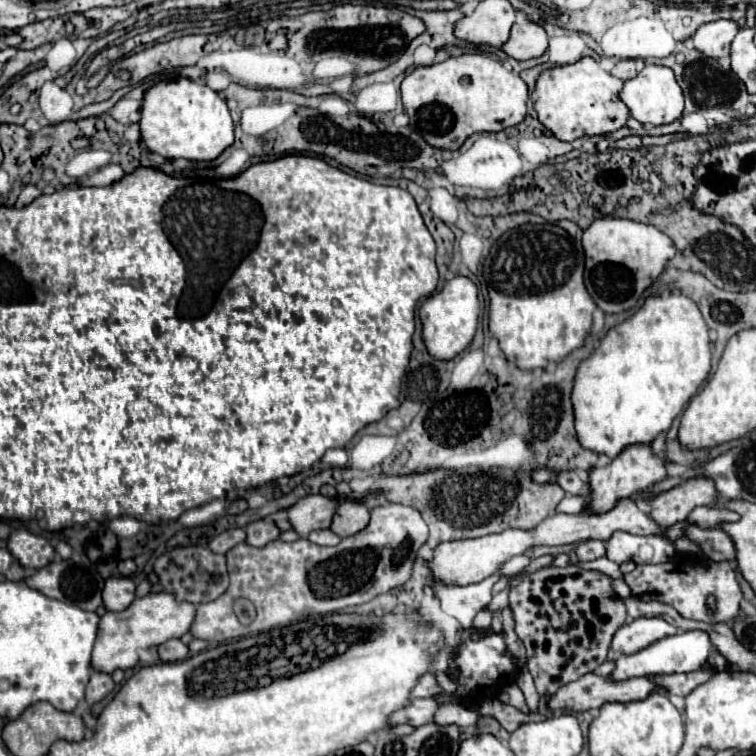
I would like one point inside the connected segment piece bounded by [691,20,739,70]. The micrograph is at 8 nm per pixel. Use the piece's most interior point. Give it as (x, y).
(712, 39)

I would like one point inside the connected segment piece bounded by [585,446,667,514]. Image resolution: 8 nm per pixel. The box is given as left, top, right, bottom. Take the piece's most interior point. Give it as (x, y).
(636, 468)

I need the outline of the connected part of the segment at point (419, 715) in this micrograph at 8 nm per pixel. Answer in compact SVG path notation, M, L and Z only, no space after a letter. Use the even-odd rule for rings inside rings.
M413 698L409 706L403 706L401 710L395 710L389 716L387 728L393 728L397 724L411 724L411 726L423 726L433 720L433 712L439 708L439 704L433 698Z

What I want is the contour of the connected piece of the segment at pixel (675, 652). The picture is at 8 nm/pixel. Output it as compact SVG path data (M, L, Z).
M689 630L681 632L669 638L657 640L653 646L647 646L645 650L639 650L635 654L621 654L615 660L615 670L611 672L611 680L625 680L625 678L637 678L637 676L661 676L661 674L675 674L675 672L693 672L701 664L707 662L707 656L711 652L711 642L707 632L701 630Z

